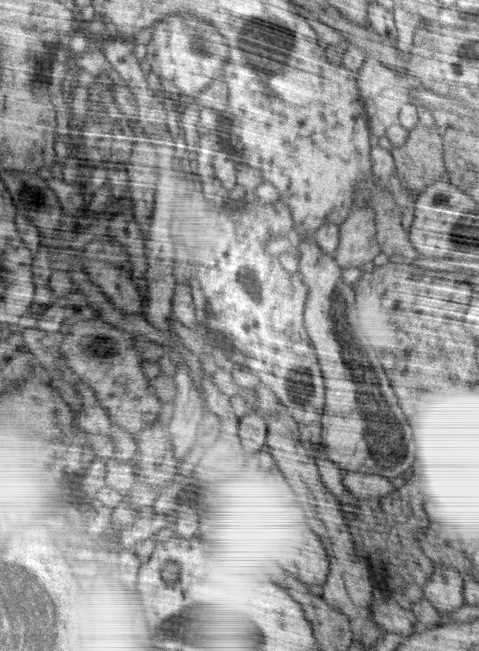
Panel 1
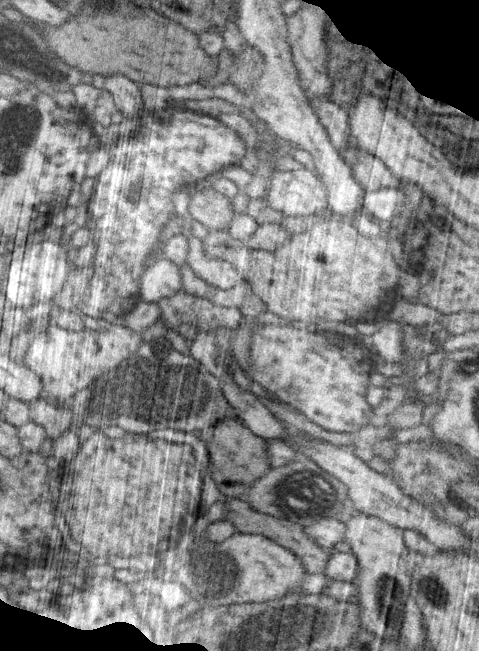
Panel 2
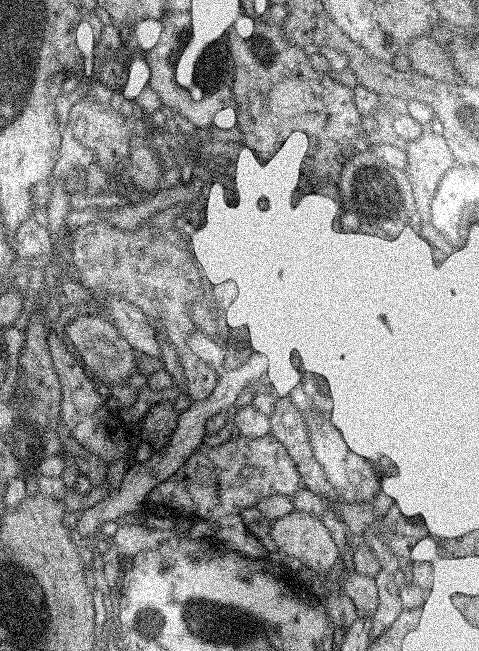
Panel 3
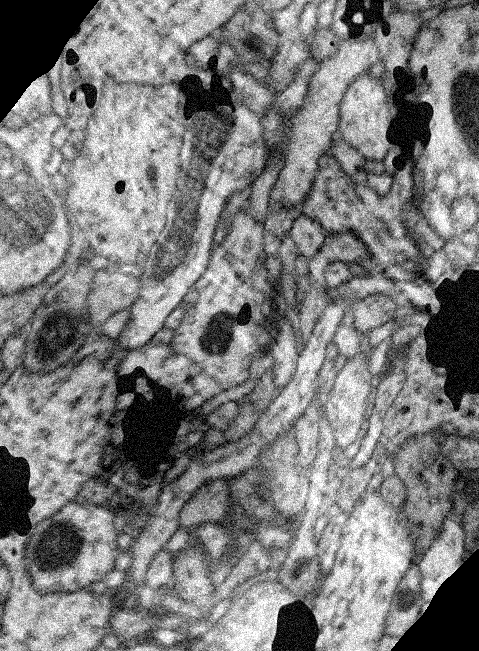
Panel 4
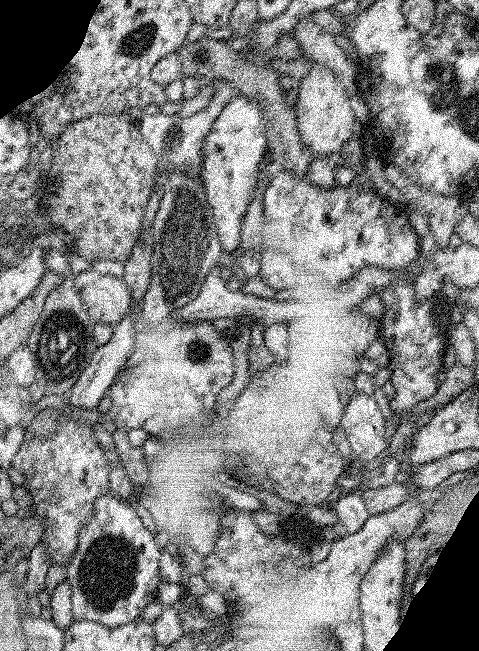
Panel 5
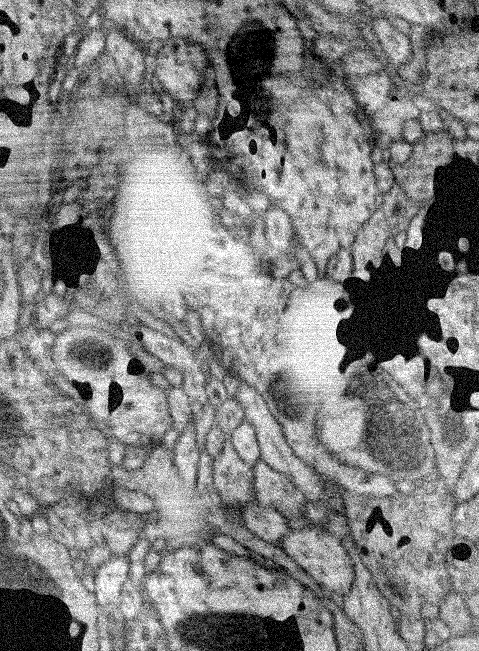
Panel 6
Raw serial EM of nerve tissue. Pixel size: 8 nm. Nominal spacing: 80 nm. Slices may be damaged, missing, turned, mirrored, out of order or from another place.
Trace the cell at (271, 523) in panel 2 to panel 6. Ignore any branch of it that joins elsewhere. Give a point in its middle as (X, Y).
(420, 178)

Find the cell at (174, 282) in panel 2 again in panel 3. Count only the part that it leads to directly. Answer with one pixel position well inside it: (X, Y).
(249, 422)

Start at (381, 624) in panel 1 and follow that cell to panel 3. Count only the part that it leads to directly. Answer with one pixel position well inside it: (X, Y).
(365, 594)

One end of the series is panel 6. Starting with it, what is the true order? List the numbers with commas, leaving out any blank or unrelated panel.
6, 1, 4, 3, 5, 2

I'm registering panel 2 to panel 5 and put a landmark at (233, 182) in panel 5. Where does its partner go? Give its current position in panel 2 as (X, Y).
(93, 349)

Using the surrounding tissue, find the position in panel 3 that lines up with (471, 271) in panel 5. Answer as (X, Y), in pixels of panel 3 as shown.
(85, 522)

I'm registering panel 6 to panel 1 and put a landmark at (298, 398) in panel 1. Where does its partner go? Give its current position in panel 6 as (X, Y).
(288, 399)

